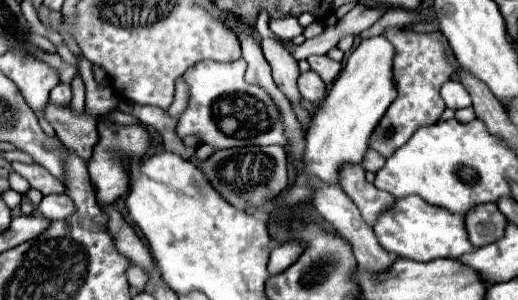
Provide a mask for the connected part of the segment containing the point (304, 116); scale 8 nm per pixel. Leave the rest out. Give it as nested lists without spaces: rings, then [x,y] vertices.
[[[263,39],[261,41],[263,55],[267,63],[273,69],[273,79],[277,87],[285,93],[285,97],[291,101],[293,111],[299,119],[299,123],[307,129],[311,123],[311,113],[301,107],[301,93],[297,89],[297,75],[301,75],[297,61],[289,55],[289,51],[275,39]]]

